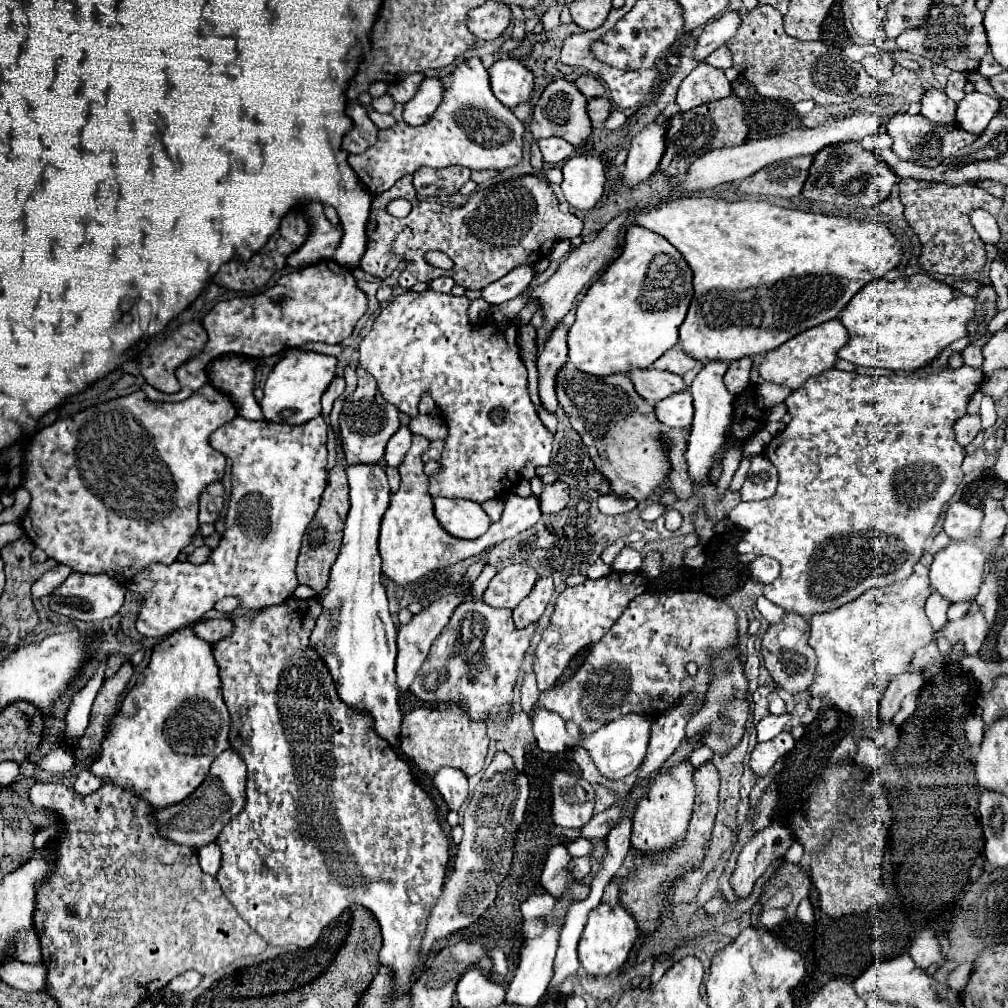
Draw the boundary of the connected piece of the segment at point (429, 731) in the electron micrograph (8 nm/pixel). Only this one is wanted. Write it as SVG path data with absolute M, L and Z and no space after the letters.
M442 703L438 707L418 707L404 717L400 749L428 775L432 775L442 765L450 765L466 771L466 775L470 777L484 767L484 757L488 751L486 723L470 721L460 707L454 707L454 703Z

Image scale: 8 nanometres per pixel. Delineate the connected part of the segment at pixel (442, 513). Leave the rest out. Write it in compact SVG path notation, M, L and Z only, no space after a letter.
M436 497L434 499L434 513L440 519L442 527L460 539L476 539L488 531L492 525L490 517L482 509L480 503L470 499L448 499Z

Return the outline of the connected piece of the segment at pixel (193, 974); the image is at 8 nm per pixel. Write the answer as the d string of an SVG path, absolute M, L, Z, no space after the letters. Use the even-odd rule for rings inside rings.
M186 971L186 973L182 973L182 975L178 975L178 977L174 977L170 983L168 983L168 989L172 991L172 993L186 993L186 991L192 991L192 989L196 989L198 987L198 983L200 983L200 979L202 979L202 975L198 975L198 971Z

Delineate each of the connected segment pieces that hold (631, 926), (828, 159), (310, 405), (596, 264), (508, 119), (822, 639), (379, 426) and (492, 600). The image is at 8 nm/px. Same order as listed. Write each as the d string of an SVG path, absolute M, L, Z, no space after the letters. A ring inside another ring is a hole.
M600 903L596 909L590 911L582 939L578 943L578 957L584 971L594 977L600 977L600 975L604 977L614 971L622 971L638 937L640 937L640 929L630 911L626 911L622 905Z
M860 141L838 143L838 145L828 145L814 155L802 195L810 201L822 201L832 205L874 207L876 203L890 199L894 195L896 183L898 175L872 149L866 149Z
M288 349L284 357L272 367L266 379L264 399L260 401L260 407L266 419L274 423L302 425L318 417L320 397L336 377L336 365L338 365L338 359L332 355L322 355L322 353L302 351L302 349Z
M630 211L620 213L618 217L614 217L614 219L596 235L594 241L582 243L580 247L576 247L576 249L570 253L570 257L558 267L558 271L556 271L544 285L540 285L540 287L530 287L530 289L524 291L524 295L528 293L532 299L538 299L538 301L540 301L540 307L544 309L544 319L546 319L546 321L544 321L544 327L542 327L542 329L552 331L552 329L562 321L562 317L570 311L570 307L572 307L574 299L580 295L580 291L594 279L594 275L596 275L598 271L602 271L602 267L606 267L606 265L612 261L612 257L614 257L614 253L616 253L616 249L618 249L620 229L624 227L628 215L630 215Z
M470 57L464 59L462 63L458 63L458 67L454 69L452 75L442 77L444 85L446 85L446 95L440 103L440 107L436 109L436 113L432 115L432 119L424 125L412 127L408 123L396 123L390 129L382 129L378 133L378 141L364 151L362 155L350 155L348 163L350 167L356 171L356 175L360 177L360 181L368 187L368 191L372 191L372 195L384 193L388 191L400 177L404 177L406 173L414 173L418 167L428 165L428 167L448 167L448 165L462 165L468 169L508 169L514 167L522 161L522 153L524 153L524 123L512 113L512 109L508 109L506 105L502 105L490 87L490 75L486 71L486 67L482 65L482 61L478 57Z
M918 563L910 579L888 587L868 589L856 601L830 613L814 615L810 621L810 645L818 655L818 667L816 679L808 693L812 697L824 697L828 705L852 715L856 725L862 723L866 727L876 745L890 751L894 751L898 745L898 729L896 725L884 725L880 721L878 707L890 681L902 673L908 673L914 651L932 639L934 629L924 613L924 603L932 591L928 567ZM908 613L914 613L914 617L908 617ZM910 619L918 619L918 625L914 625Z
M362 367L356 369L358 387L350 399L346 399L344 409L340 413L340 431L342 431L342 449L348 465L352 463L378 463L384 459L384 449L388 439L400 427L400 411L386 403L376 381Z
M528 565L504 567L490 581L482 601L492 607L514 609L532 591L530 587L536 583L536 579L538 579L538 573Z

